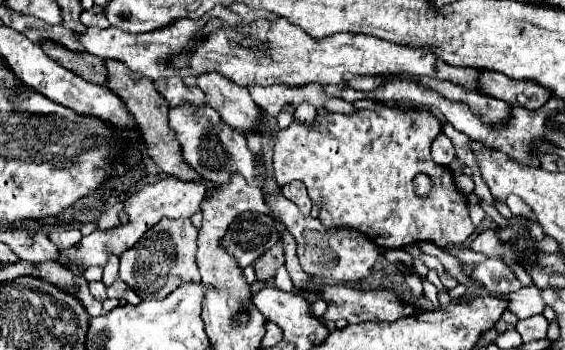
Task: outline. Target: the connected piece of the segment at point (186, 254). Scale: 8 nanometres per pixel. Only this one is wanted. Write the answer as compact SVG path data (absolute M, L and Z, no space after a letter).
M166 220L152 226L132 250L120 256L120 278L140 296L140 298L166 298L182 282L200 282L200 272L196 266L196 238L198 228L184 220Z

